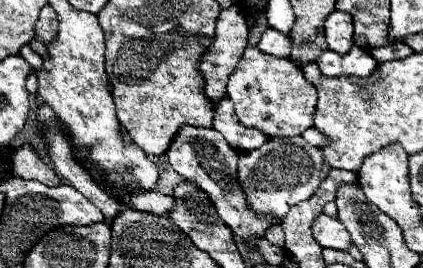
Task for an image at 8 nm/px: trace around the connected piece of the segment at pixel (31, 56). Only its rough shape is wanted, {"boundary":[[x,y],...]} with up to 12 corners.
{"boundary":[[29,44],[21,48],[20,55],[38,71],[42,57]]}

